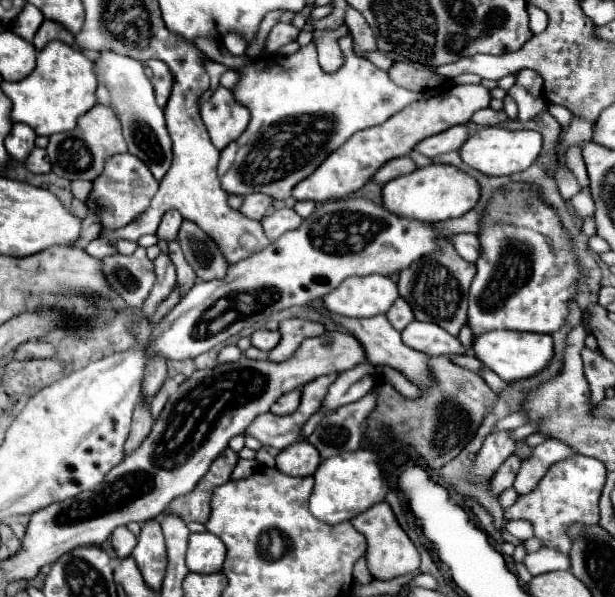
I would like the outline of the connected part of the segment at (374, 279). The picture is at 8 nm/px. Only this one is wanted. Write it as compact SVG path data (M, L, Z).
M365 275L365 277L347 277L337 289L325 295L323 303L331 313L339 313L345 317L375 317L375 315L387 313L397 297L399 297L397 285L391 277Z

